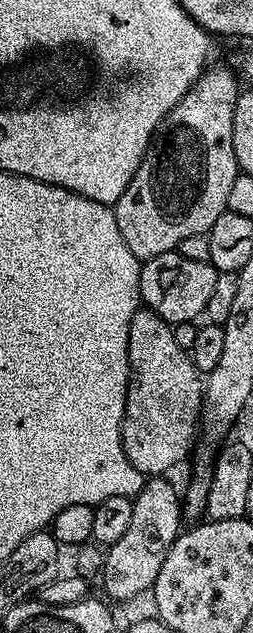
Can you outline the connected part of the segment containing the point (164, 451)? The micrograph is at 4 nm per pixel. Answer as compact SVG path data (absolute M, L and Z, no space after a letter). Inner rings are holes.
M139 309L131 317L129 330L129 388L121 422L121 444L127 461L146 477L161 477L177 467L189 455L193 438L199 435L199 420L203 402L203 379L194 365L190 352L179 349L173 328L154 311Z

